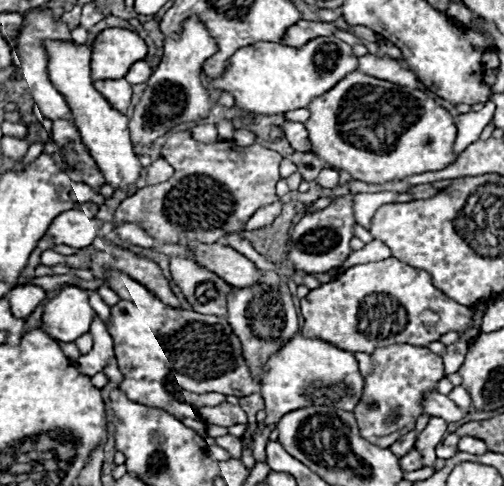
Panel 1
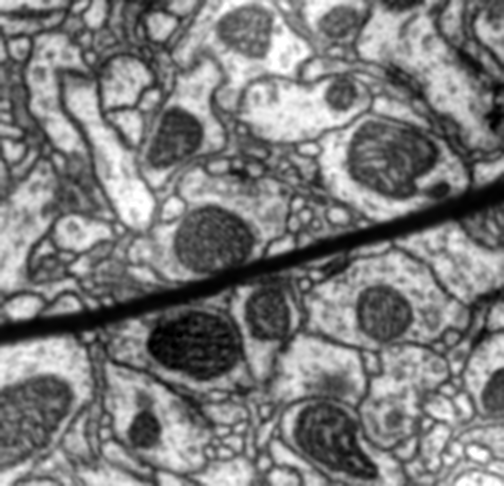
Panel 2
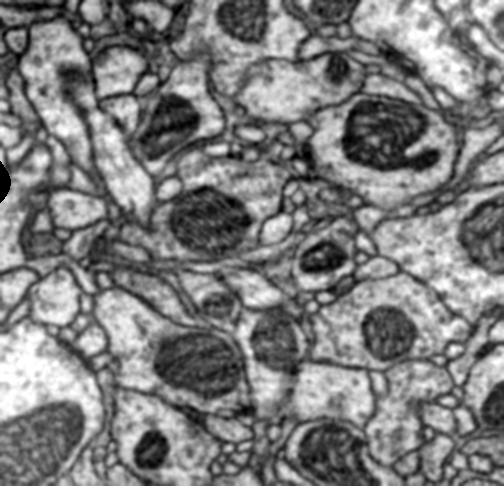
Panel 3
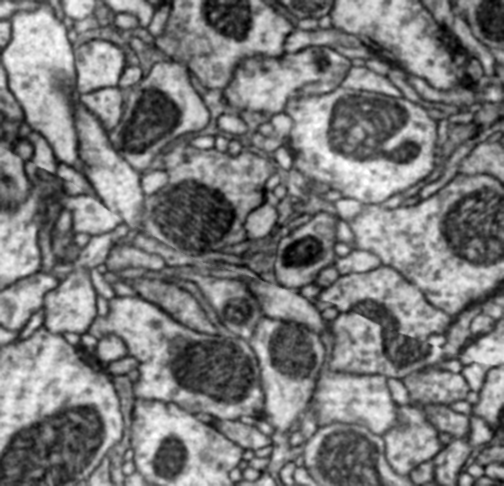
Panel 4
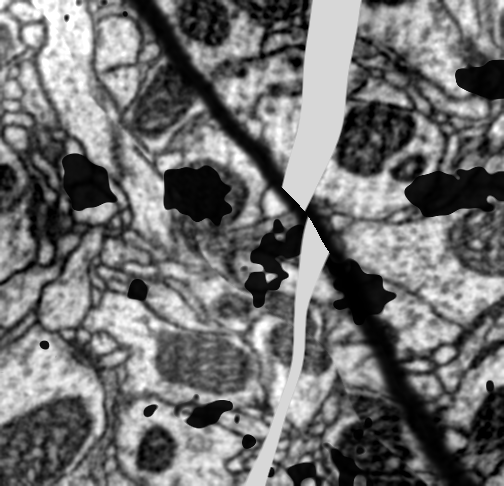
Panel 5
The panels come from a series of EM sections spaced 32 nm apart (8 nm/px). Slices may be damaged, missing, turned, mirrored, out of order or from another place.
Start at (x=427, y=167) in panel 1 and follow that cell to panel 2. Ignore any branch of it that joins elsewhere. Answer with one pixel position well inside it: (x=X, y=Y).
(x=429, y=186)

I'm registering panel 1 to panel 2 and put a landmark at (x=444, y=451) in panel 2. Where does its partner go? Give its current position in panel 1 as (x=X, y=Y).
(x=439, y=445)

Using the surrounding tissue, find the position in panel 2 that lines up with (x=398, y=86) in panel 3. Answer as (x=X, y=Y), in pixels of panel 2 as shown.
(x=404, y=110)

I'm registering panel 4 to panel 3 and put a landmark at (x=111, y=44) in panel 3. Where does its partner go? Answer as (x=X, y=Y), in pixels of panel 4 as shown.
(x=93, y=37)

